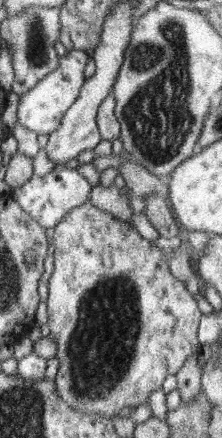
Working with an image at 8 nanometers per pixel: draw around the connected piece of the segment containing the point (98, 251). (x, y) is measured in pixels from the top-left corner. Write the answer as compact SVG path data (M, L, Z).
M91 197L87 202L72 210L68 216L63 218L55 228L53 235L54 272L49 279L47 315L49 323L45 327L46 336L51 337L56 342L55 357L59 361L59 369L54 380L57 391L64 399L64 402L77 411L87 411L95 414L105 414L114 416L125 409L125 407L135 407L145 404L147 398L153 391L161 388L166 377L176 375L179 368L185 363L188 357L197 355L201 351L198 340L198 329L202 313L197 305L197 300L189 293L186 283L177 279L170 270L168 258L163 256L163 252L157 248L155 241L141 238L139 232L133 226L133 219L121 221L111 213L95 208L91 203Z

